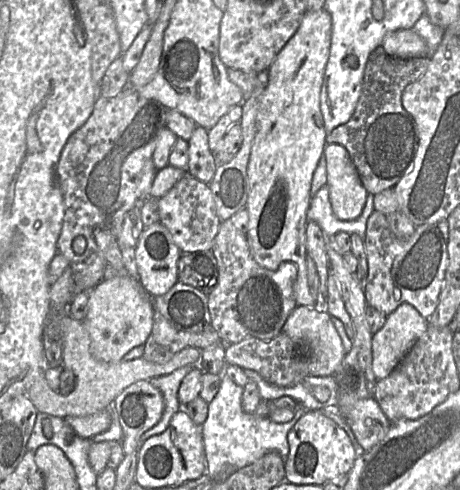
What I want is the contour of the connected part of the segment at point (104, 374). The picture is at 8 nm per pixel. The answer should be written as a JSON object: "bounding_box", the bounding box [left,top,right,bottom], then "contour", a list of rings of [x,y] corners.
{"bounding_box":[27,314,201,418],"contour":[[[65,314],[60,319],[61,337],[63,343],[63,367],[72,370],[76,375],[74,389],[62,395],[50,388],[45,379],[45,366],[36,370],[31,380],[27,395],[39,412],[51,416],[66,418],[70,416],[83,417],[95,414],[112,407],[114,399],[128,386],[139,380],[167,375],[173,371],[197,363],[201,351],[194,347],[186,347],[176,353],[168,362],[156,364],[143,357],[130,361],[104,362],[95,358],[90,351],[90,337],[82,321]]]}

